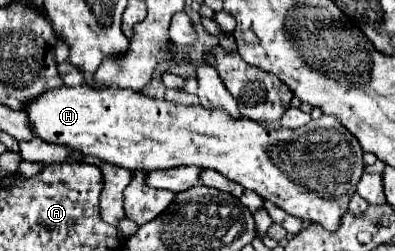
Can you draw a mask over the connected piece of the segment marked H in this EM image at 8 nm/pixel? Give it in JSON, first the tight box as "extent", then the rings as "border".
{"extent":[22,84,364,230],"border":[[[86,84],[78,88],[60,86],[56,90],[48,90],[32,98],[32,102],[26,102],[22,110],[30,120],[30,130],[34,132],[34,136],[38,136],[44,142],[66,146],[72,152],[96,156],[102,162],[116,164],[130,172],[136,170],[152,172],[174,166],[212,168],[222,176],[226,176],[228,180],[234,180],[240,186],[254,190],[264,200],[274,202],[288,214],[320,224],[326,230],[338,230],[340,220],[348,210],[348,202],[356,192],[356,184],[364,170],[360,144],[332,116],[322,116],[320,120],[312,120],[296,130],[268,128],[244,116],[232,118],[228,112],[220,108],[172,104],[166,100],[152,98],[144,92],[122,90],[122,88],[92,90]]]}

